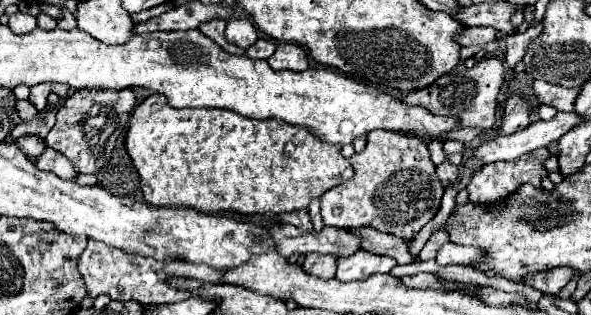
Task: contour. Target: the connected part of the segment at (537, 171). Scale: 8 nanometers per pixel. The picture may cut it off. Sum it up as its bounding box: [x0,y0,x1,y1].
[467,150,549,202]

